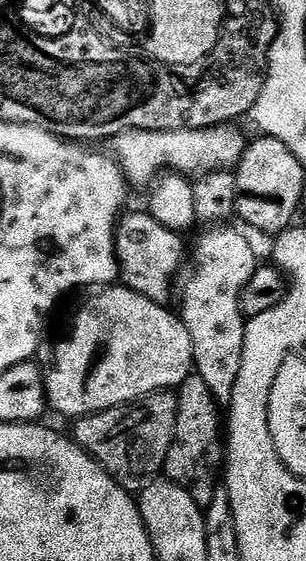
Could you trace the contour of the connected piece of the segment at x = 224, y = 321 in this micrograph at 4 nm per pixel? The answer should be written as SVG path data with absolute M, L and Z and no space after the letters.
M209 227L205 234L191 245L191 261L193 266L189 269L189 278L181 289L181 309L179 316L189 332L189 342L193 348L193 368L196 376L207 383L207 387L213 393L213 398L219 403L228 402L231 390L234 387L235 379L241 362L241 351L243 339L245 338L246 318L241 316L239 307L239 295L251 279L253 272L259 268L257 253L253 245L241 233L236 233L229 227Z

